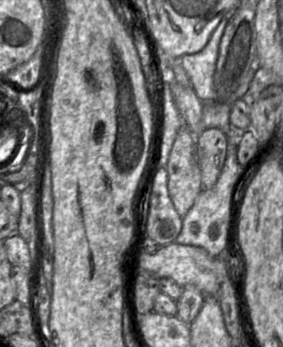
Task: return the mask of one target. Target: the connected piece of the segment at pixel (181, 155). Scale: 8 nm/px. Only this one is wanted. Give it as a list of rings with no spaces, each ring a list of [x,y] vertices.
[[[185,125],[177,132],[165,168],[168,174],[167,188],[169,196],[178,214],[184,217],[203,189],[195,154],[195,137]]]

